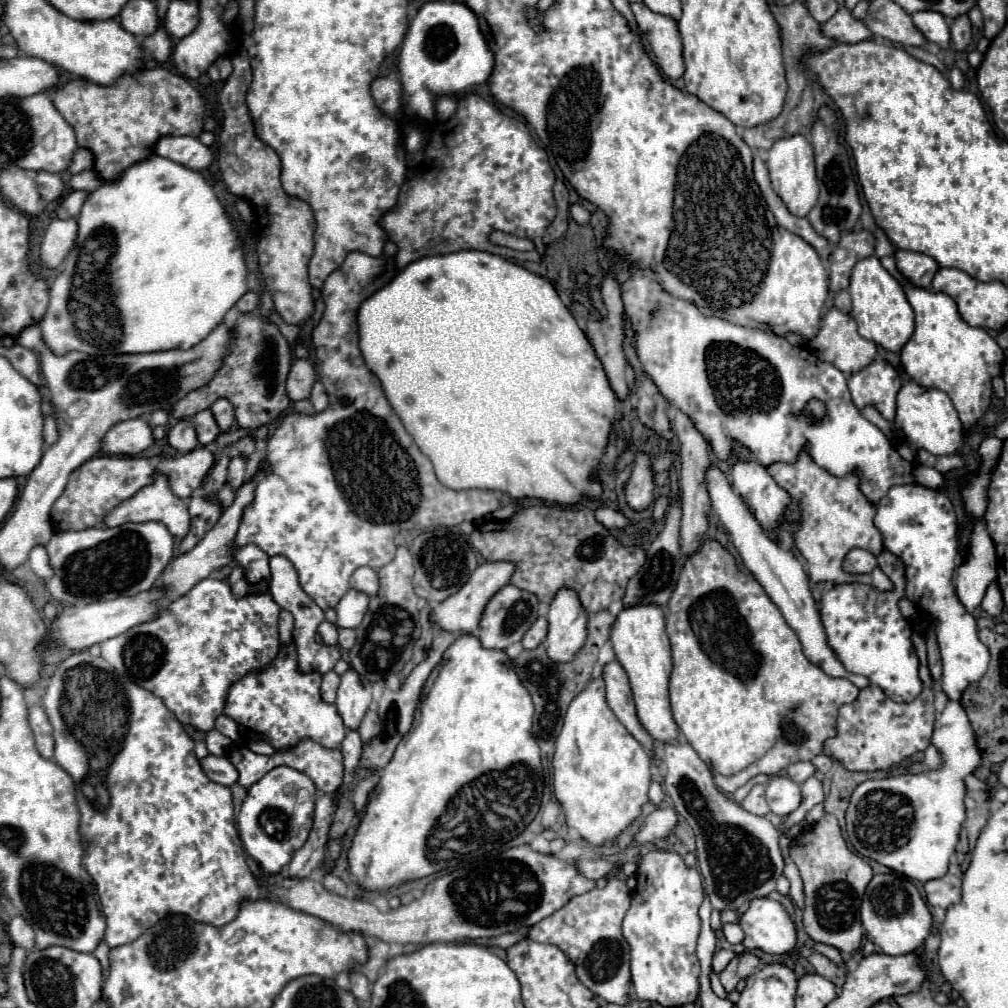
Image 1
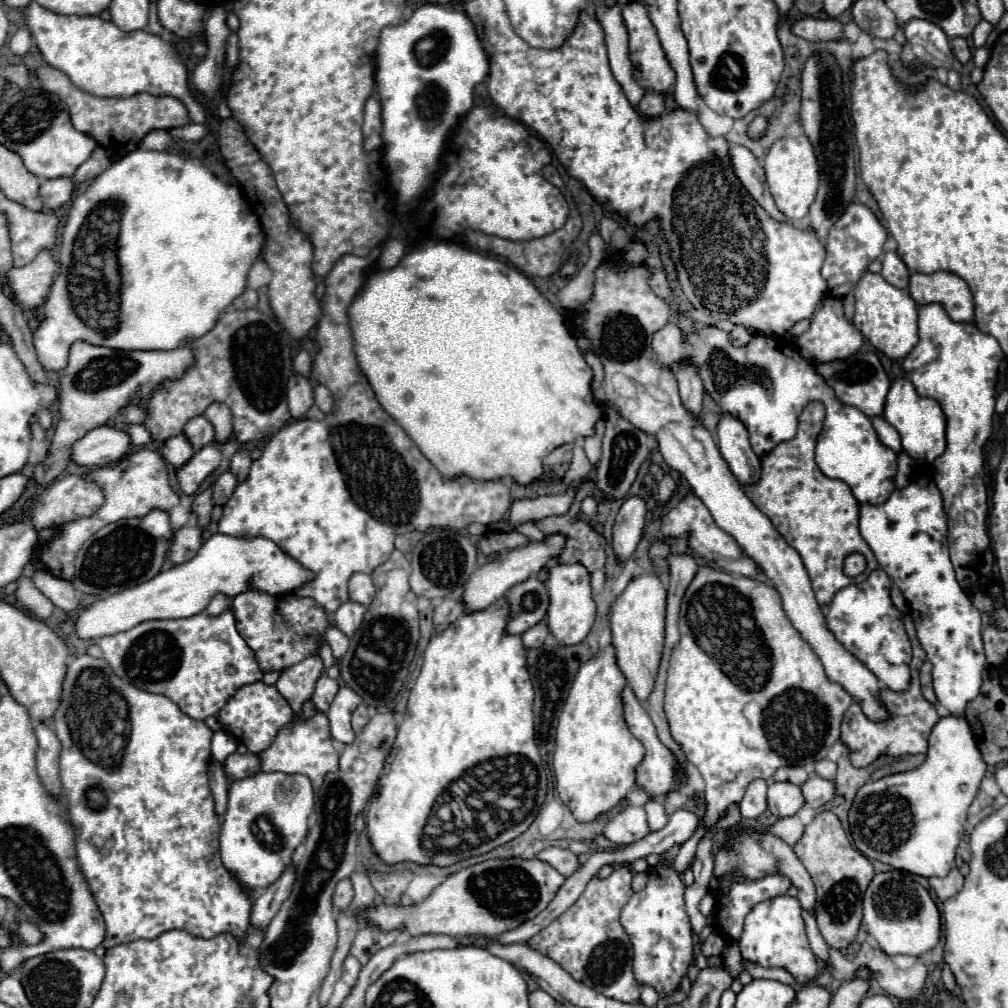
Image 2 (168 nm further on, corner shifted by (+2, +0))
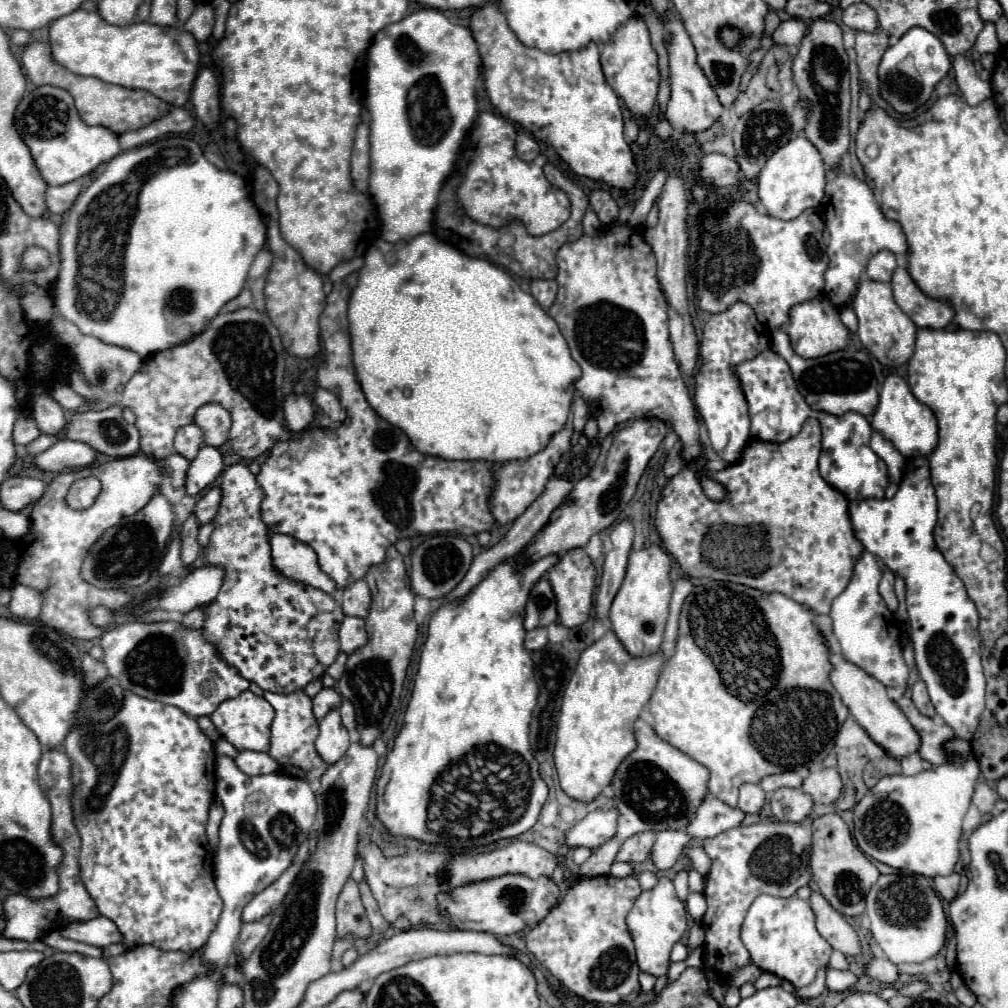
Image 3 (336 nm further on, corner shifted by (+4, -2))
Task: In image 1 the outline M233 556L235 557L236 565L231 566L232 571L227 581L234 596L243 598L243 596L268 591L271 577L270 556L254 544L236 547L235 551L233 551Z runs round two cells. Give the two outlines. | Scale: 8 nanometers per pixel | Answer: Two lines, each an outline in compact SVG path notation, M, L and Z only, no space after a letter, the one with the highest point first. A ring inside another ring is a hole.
M254 544L236 547L233 551L236 563L243 566L245 577L252 584L270 581L270 556Z
M239 563L232 565L231 574L228 576L228 583L236 598L266 592L269 589L270 581L262 581L261 584L252 584L247 580L243 566Z

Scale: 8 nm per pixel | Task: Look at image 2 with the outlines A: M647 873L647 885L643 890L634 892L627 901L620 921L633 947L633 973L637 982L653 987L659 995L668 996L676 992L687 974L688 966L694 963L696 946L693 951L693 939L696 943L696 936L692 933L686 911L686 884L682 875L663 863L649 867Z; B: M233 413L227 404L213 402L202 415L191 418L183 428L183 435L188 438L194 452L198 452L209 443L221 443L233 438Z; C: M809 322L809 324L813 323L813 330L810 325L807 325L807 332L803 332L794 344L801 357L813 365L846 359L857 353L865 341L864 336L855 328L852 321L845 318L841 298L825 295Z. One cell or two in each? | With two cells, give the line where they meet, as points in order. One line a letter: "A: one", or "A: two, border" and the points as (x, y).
A: one
B: two, border (201, 415), (212, 426), (214, 430), (213, 439), (215, 441)
C: one

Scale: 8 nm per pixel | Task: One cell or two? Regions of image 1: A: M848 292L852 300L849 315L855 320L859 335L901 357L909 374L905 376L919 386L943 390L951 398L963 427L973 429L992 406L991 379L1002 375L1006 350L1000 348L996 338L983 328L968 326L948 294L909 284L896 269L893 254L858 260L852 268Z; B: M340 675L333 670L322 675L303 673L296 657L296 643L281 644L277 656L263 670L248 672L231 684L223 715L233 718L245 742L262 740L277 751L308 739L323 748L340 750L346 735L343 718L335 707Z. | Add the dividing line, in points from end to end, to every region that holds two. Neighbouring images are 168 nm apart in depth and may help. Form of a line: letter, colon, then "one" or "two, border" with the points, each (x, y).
A: two, border (880, 258), (880, 263), (902, 287), (906, 300), (913, 310), (912, 334), (898, 354)
B: two, border (323, 675), (319, 686), (320, 695), (325, 701), (334, 703)

